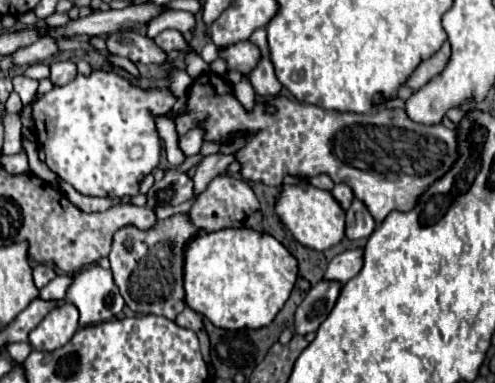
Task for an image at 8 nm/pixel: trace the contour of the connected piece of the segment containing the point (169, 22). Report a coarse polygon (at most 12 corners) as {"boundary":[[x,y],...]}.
{"boundary":[[163,10],[149,20],[147,36],[167,28],[189,32],[195,16],[183,10]]}

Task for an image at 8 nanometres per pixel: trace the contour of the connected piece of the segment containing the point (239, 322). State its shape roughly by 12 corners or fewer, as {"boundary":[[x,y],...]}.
{"boundary":[[251,228],[185,250],[185,302],[223,330],[259,330],[299,266]]}

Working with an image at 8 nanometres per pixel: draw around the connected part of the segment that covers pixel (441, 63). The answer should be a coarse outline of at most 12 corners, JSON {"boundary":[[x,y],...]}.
{"boundary":[[449,42],[415,68],[405,86],[417,90],[445,68]]}

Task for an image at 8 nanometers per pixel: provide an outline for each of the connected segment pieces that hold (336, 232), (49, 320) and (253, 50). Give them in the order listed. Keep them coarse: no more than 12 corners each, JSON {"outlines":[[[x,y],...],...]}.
{"outlines":[[[285,184],[275,204],[303,246],[345,238],[345,210],[327,190]],[[71,302],[53,308],[31,332],[35,350],[65,346],[79,328]],[[249,40],[219,46],[227,70],[243,76],[261,62],[261,50]]]}

